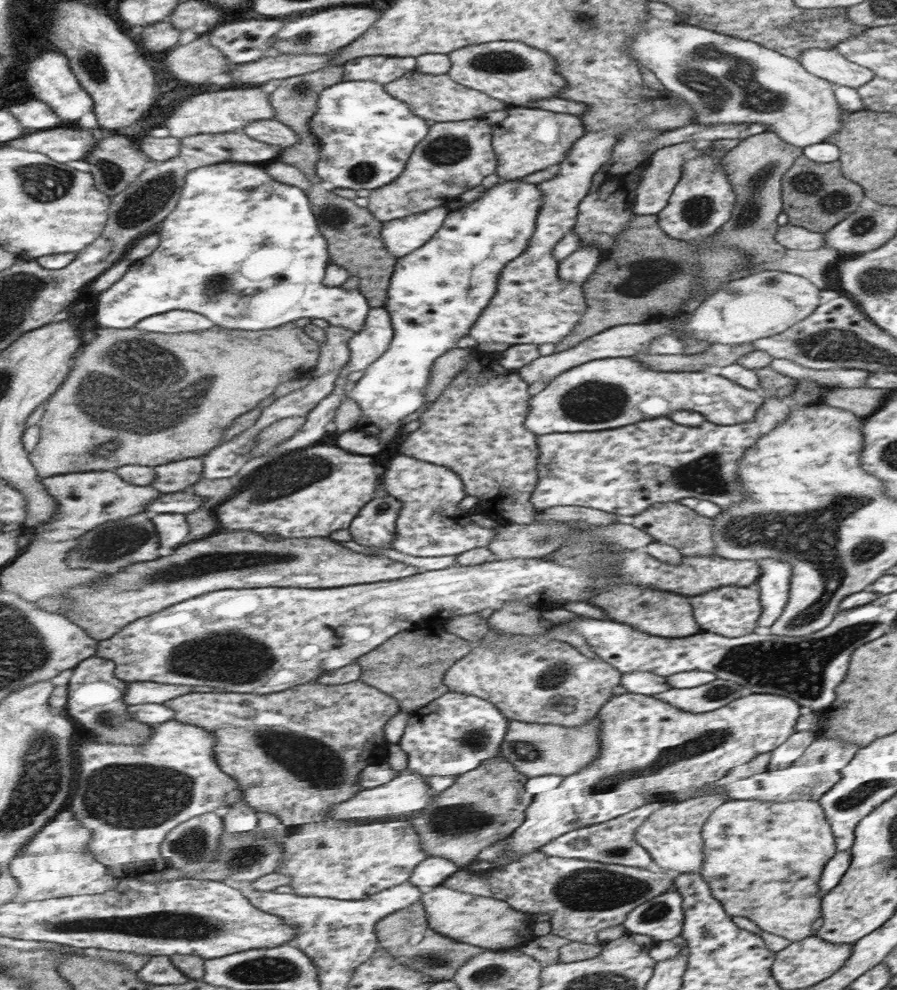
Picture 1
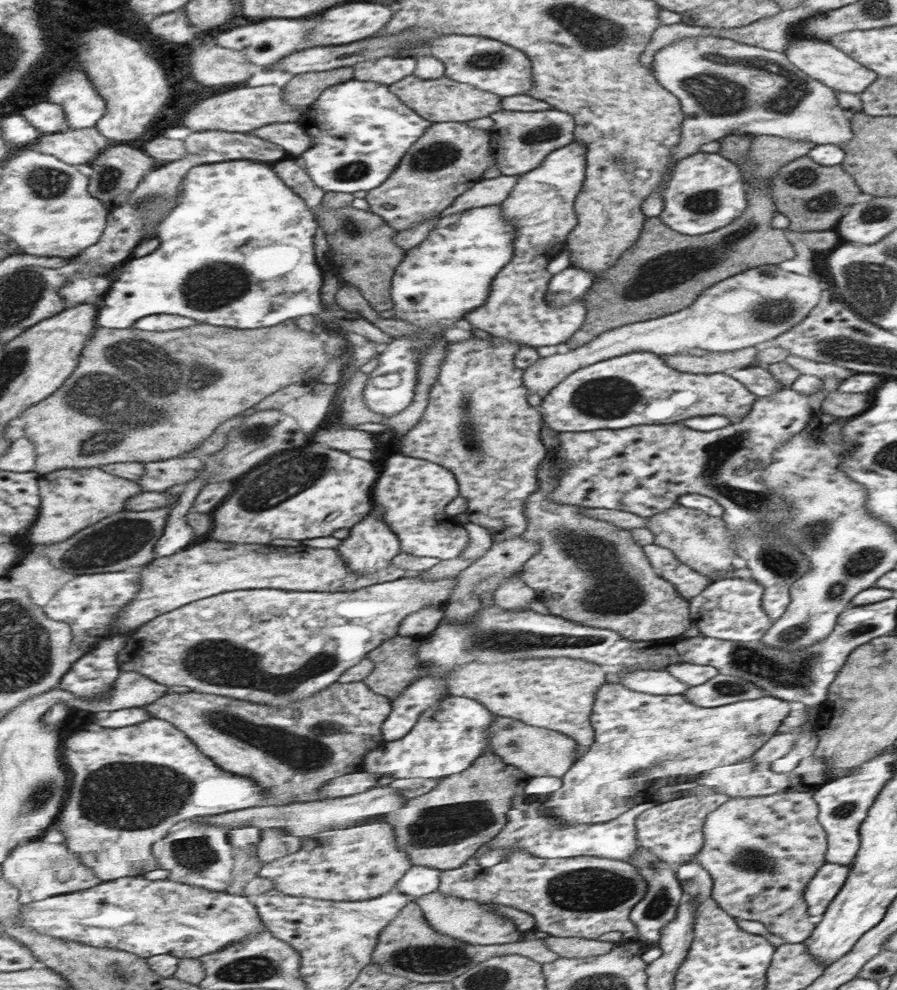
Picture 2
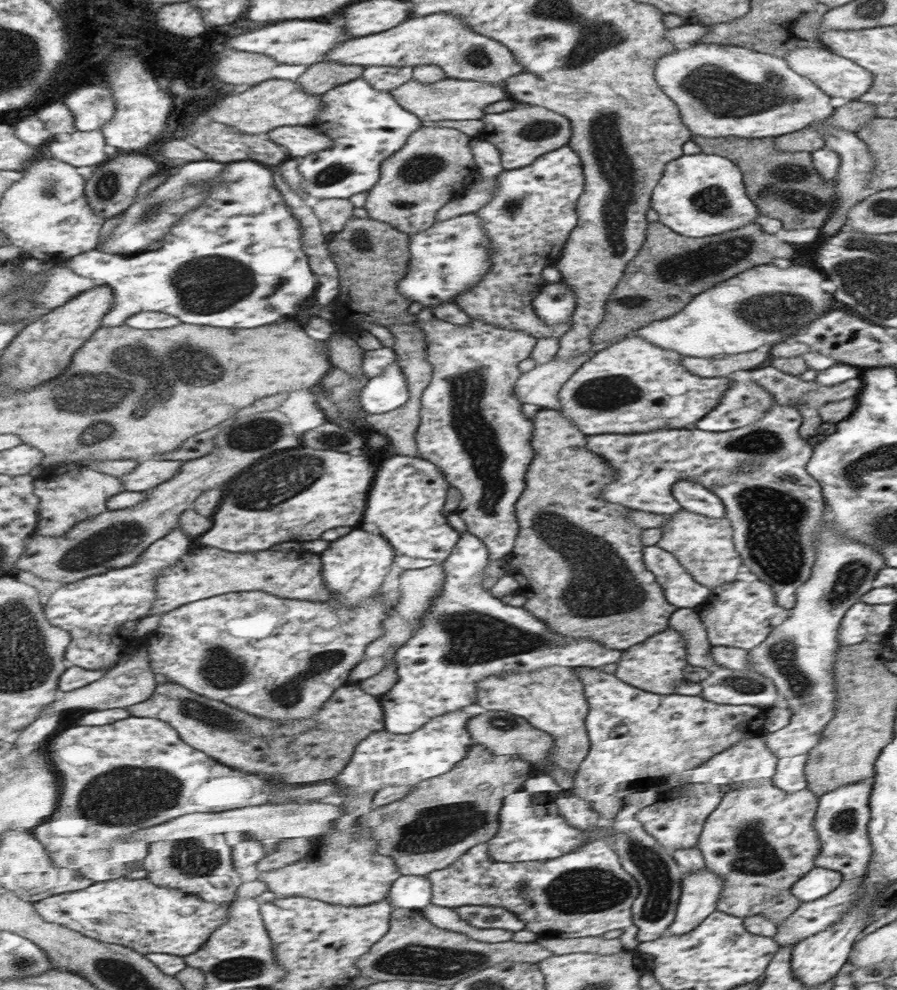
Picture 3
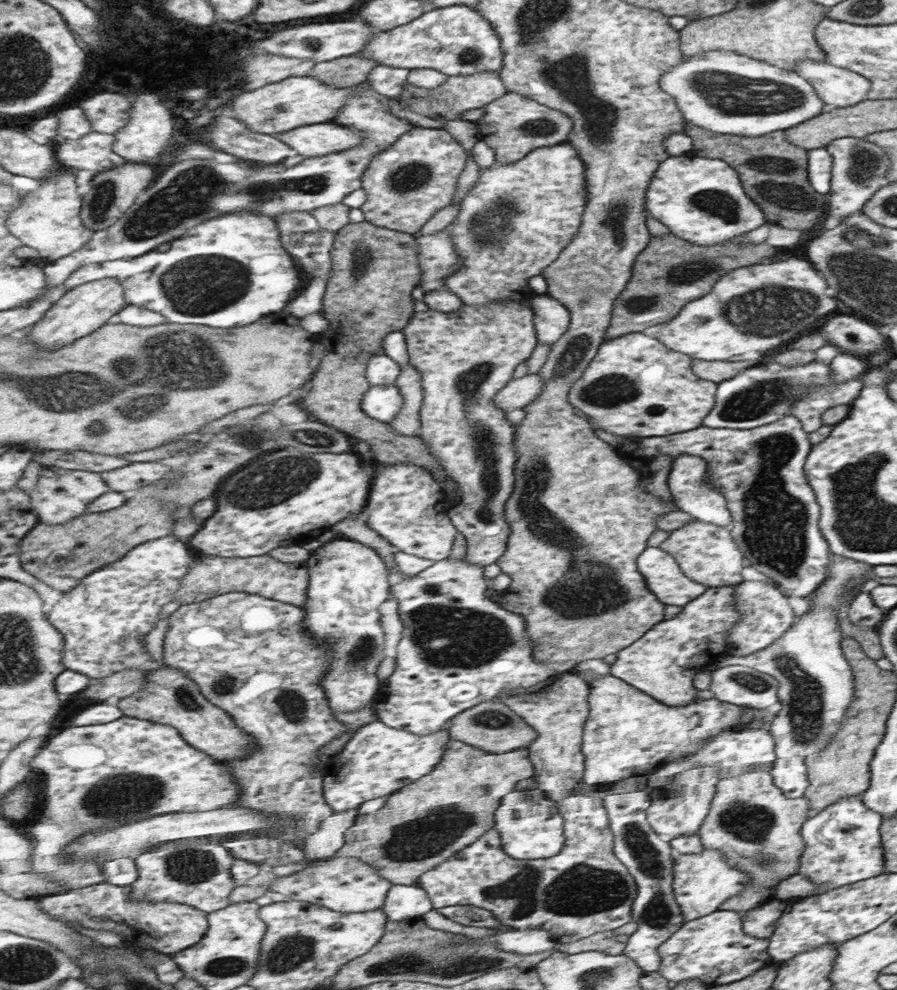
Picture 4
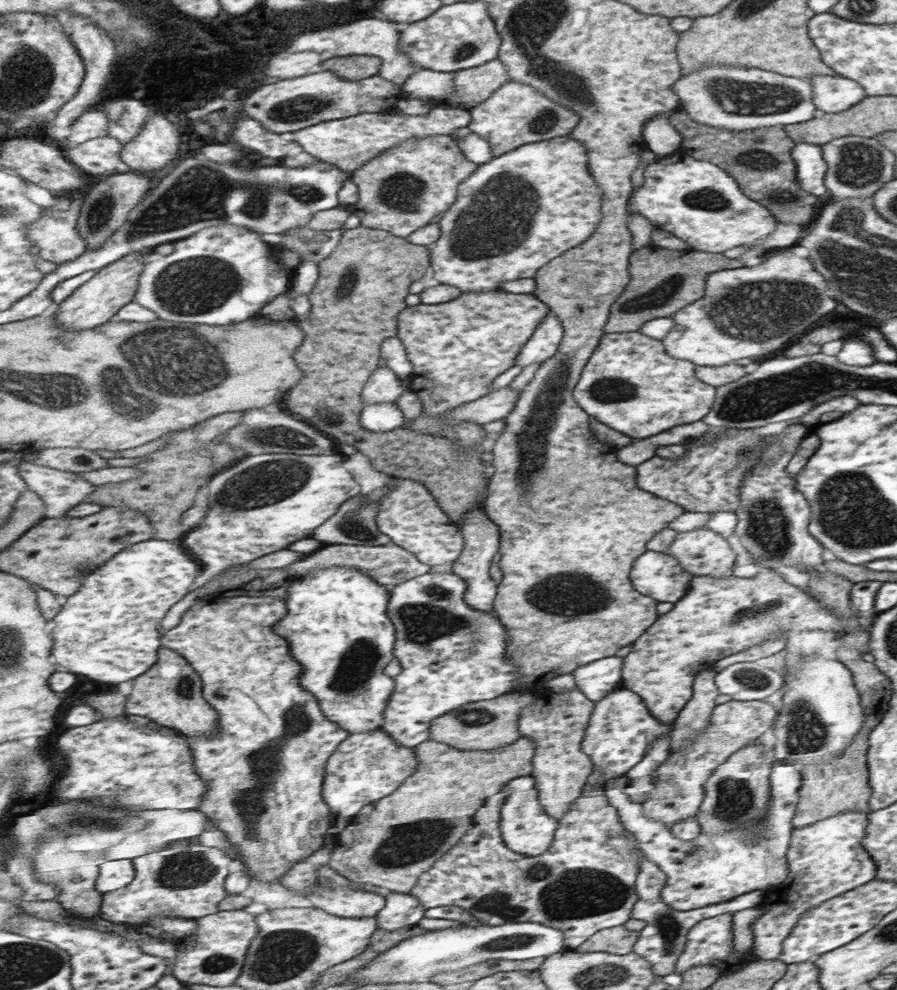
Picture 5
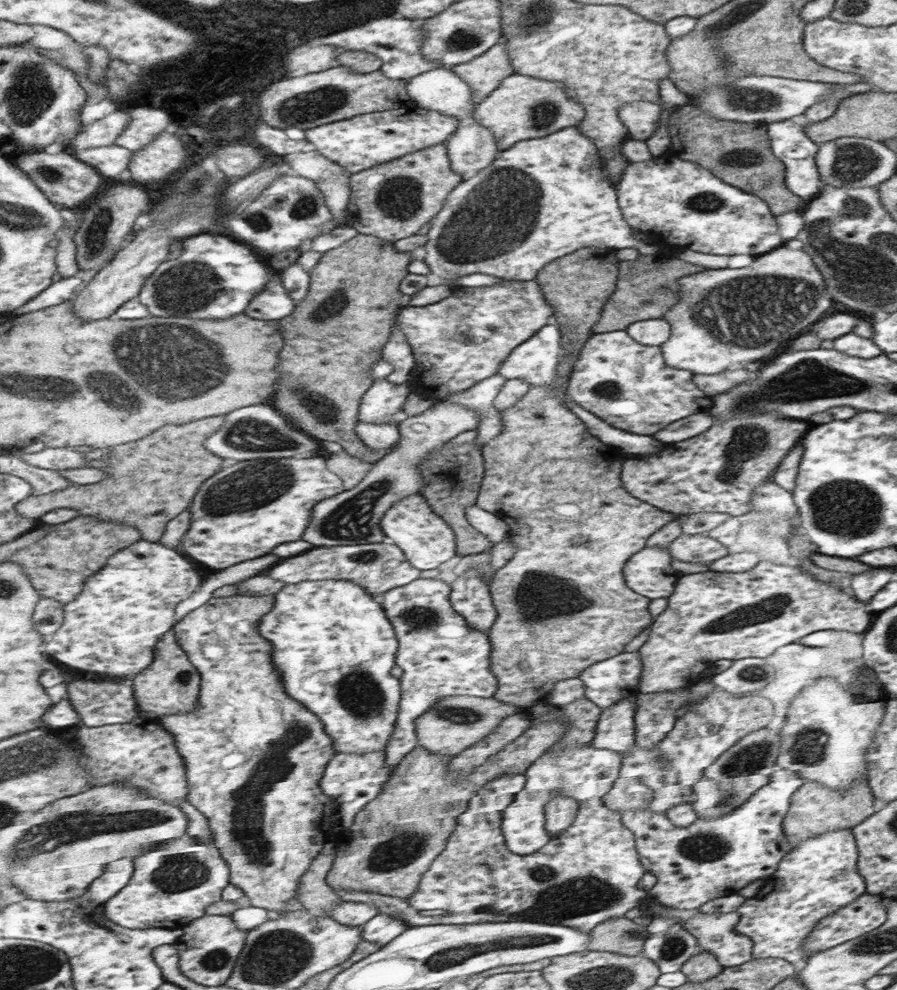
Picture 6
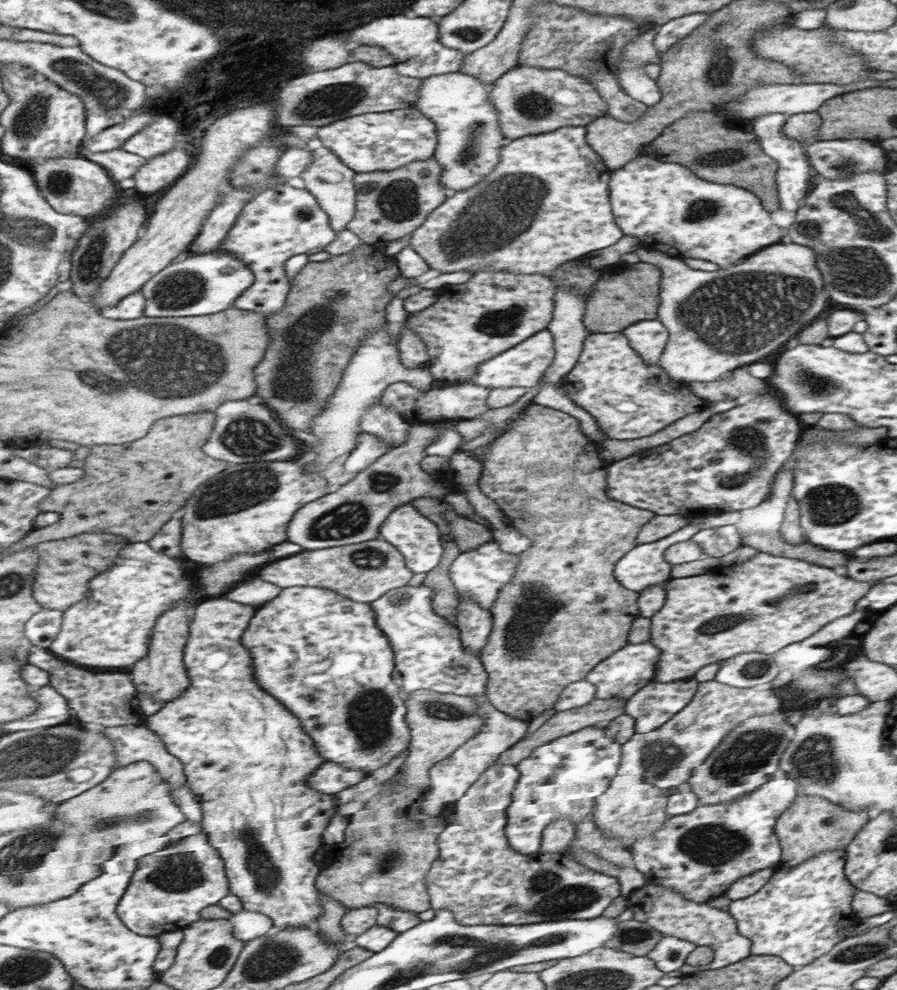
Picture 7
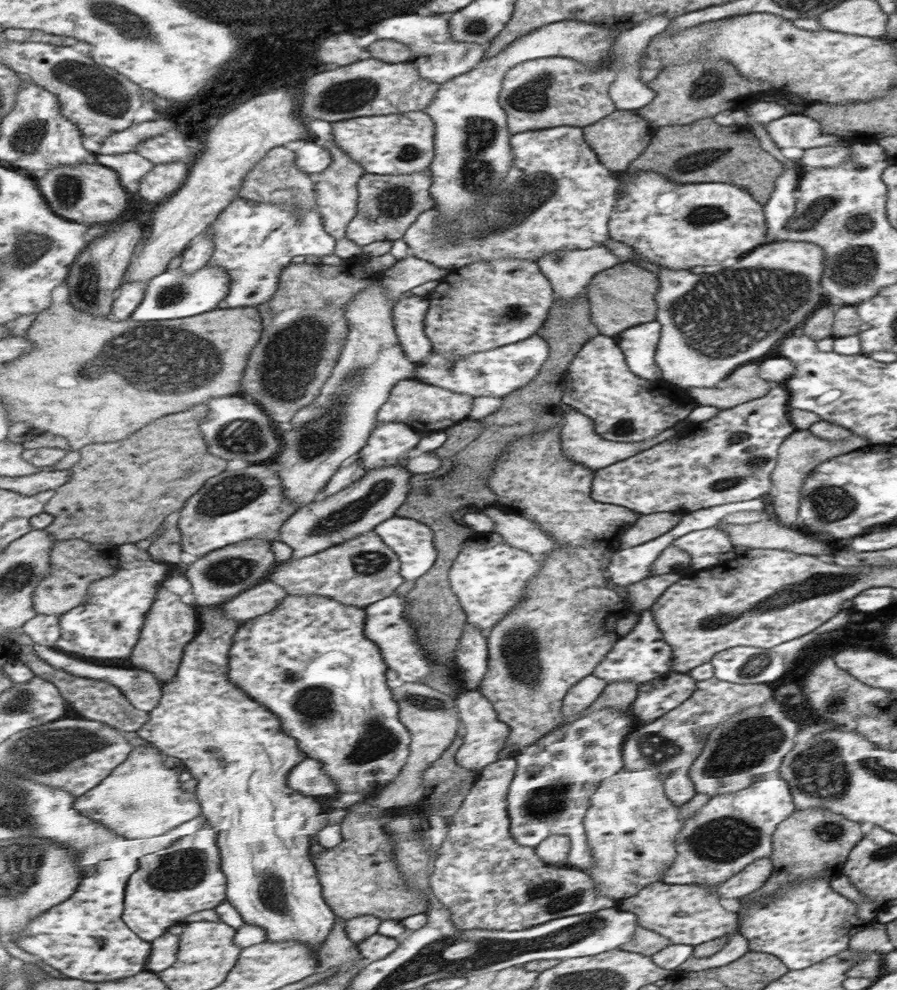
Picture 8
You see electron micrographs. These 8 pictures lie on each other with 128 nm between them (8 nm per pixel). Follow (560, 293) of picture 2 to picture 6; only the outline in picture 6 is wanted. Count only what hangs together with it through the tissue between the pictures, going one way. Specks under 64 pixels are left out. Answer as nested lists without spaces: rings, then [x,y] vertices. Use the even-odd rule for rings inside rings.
[[[556,323],[543,326],[528,341],[518,345],[512,356],[501,366],[500,376],[506,381],[522,378],[532,387],[549,388],[555,392],[559,386],[557,381],[557,365],[563,347],[561,346],[561,330]]]

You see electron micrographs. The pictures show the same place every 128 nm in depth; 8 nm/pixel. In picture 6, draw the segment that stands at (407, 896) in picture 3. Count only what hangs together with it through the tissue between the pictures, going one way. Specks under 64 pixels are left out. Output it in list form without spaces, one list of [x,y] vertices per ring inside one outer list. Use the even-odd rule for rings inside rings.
[[[378,913],[362,927],[362,941],[384,946],[405,932],[410,926],[396,915]]]

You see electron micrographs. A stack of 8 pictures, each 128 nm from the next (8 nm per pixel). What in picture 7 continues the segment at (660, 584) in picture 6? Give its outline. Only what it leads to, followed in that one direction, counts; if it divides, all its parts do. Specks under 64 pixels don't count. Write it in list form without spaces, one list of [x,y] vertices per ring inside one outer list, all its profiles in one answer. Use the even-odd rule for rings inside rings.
[[[692,522],[676,533],[656,542],[636,545],[617,562],[615,574],[622,586],[639,593],[644,588],[668,581],[671,565],[664,560],[664,551],[676,542],[692,539],[701,530],[699,522]]]

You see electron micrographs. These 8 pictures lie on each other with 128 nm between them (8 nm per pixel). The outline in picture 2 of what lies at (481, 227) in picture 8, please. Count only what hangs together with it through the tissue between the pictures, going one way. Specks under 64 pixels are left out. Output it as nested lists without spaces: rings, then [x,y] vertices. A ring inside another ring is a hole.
[[[574,140],[572,144],[554,150],[542,164],[528,173],[520,175],[518,184],[515,186],[508,198],[501,202],[502,210],[505,211],[506,219],[518,228],[517,240],[512,241],[512,248],[515,252],[512,259],[493,281],[492,292],[481,308],[474,309],[465,316],[464,320],[472,326],[488,332],[491,336],[505,338],[510,341],[518,341],[532,347],[563,345],[579,328],[584,324],[587,315],[587,308],[583,301],[566,304],[562,308],[552,308],[547,299],[549,285],[553,275],[549,272],[549,262],[556,257],[562,248],[567,244],[569,232],[580,220],[576,216],[574,204],[576,197],[581,193],[585,181],[586,172],[586,146]]]

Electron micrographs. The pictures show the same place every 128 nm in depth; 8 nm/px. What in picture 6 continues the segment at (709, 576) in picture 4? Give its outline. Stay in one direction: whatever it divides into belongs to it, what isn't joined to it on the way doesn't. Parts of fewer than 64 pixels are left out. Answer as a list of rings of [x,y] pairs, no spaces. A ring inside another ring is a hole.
[[[682,534],[673,544],[670,544],[669,554],[672,560],[697,562],[710,566],[715,560],[729,553],[727,547],[722,542],[710,538],[710,535]]]

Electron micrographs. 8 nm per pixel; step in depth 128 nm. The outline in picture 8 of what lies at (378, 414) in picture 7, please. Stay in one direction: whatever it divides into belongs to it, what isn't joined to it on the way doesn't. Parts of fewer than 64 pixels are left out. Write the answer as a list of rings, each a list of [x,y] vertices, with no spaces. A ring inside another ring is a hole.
[[[378,422],[376,429],[370,433],[368,445],[356,455],[364,470],[378,470],[382,467],[397,465],[407,466],[407,461],[417,452],[421,434],[398,422]]]

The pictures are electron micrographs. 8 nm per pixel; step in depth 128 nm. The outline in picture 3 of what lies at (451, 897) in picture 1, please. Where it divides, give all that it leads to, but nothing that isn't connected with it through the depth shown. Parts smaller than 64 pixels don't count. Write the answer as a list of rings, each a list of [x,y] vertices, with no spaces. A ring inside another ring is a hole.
[[[430,904],[426,909],[420,912],[437,928],[442,930],[450,930],[451,932],[464,934],[469,938],[474,938],[478,942],[506,942],[512,940],[513,932],[508,930],[478,929],[470,926],[470,922],[466,922],[461,918],[454,909],[445,907],[436,907]]]

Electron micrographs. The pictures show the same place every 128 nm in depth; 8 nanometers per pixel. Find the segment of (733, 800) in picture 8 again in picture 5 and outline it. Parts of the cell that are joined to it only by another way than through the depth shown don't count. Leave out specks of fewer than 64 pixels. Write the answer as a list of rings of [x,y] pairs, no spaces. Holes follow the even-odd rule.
[[[776,762],[773,768],[773,796],[770,810],[762,819],[764,832],[768,837],[756,839],[756,833],[742,829],[709,835],[701,833],[692,841],[678,839],[677,835],[658,819],[648,818],[641,803],[629,799],[622,789],[624,778],[614,778],[607,782],[605,795],[610,806],[614,806],[626,831],[632,832],[644,858],[656,864],[666,876],[666,883],[660,892],[660,899],[674,911],[694,911],[706,906],[720,905],[732,901],[742,894],[754,890],[770,890],[782,884],[789,875],[786,855],[792,844],[792,817],[800,798],[802,786],[800,766],[786,762]]]

